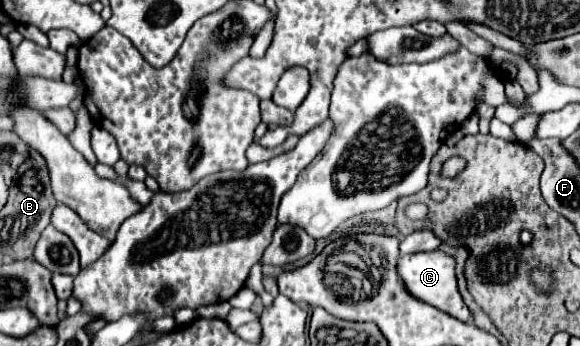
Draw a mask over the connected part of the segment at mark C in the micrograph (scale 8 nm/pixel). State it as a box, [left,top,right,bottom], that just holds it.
[399,251,473,323]

